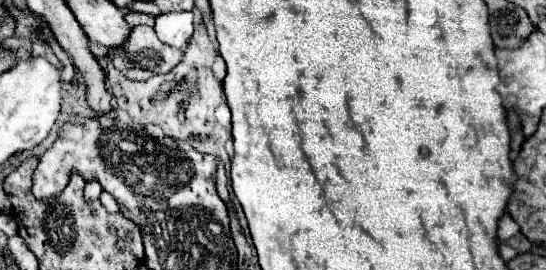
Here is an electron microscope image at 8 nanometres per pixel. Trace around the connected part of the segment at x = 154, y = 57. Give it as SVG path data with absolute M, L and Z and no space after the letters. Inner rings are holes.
M147 25L131 27L127 41L115 49L109 49L109 61L115 65L115 69L121 71L127 79L135 79L135 81L171 71L181 61L181 57L183 57L183 49L171 49L169 45L163 45L155 37L153 27L147 27Z

